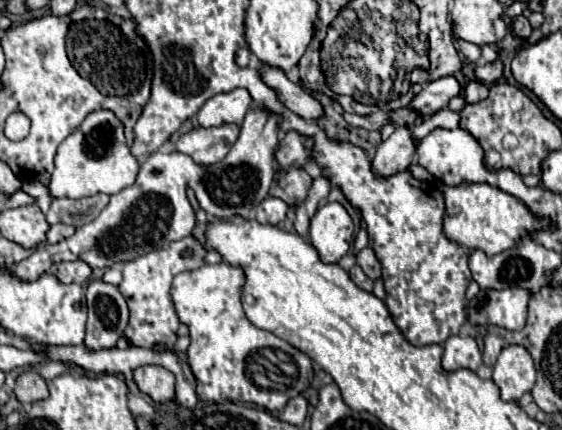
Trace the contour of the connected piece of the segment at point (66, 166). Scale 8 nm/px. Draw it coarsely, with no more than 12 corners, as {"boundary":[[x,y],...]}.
{"boundary":[[91,111],[57,147],[55,199],[113,195],[137,159],[113,111]]}

